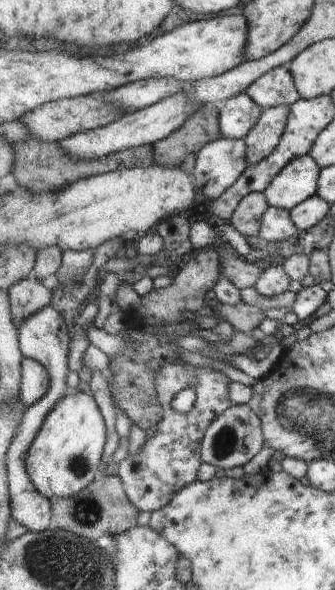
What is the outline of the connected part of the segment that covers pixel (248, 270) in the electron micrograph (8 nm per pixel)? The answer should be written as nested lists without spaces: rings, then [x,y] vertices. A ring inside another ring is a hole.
[[[217,245],[217,249],[221,254],[222,274],[229,277],[229,281],[233,281],[241,290],[248,287],[256,288],[261,275],[263,275],[263,267],[256,262],[248,263],[245,258],[233,255],[225,247]]]

